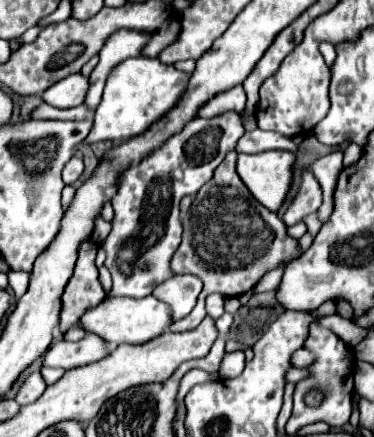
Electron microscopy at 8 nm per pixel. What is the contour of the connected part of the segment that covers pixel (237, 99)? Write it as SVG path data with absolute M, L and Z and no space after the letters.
M242 84L235 86L231 90L217 94L210 99L200 110L198 117L213 118L226 111L242 112L246 104L246 94Z

